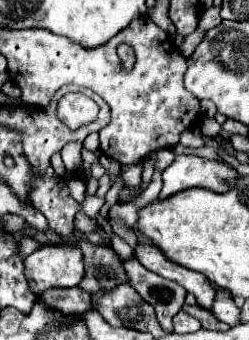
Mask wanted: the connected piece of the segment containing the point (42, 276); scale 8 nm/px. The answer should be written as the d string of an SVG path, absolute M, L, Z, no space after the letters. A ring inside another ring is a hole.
M41 246L25 258L25 276L35 294L51 286L73 288L83 278L83 256L75 246Z

